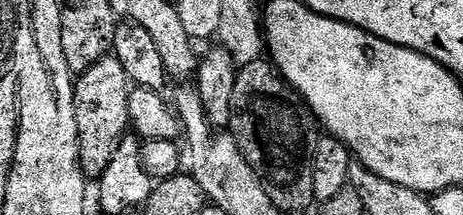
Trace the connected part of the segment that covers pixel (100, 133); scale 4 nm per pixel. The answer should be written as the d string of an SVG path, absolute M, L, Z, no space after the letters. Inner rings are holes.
M114 56L101 58L76 79L73 88L73 107L77 121L77 143L81 157L81 173L86 179L100 179L101 173L111 164L115 148L125 139L130 129L127 100L131 83L123 65Z

